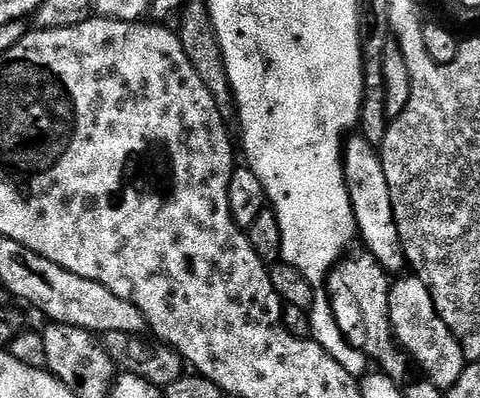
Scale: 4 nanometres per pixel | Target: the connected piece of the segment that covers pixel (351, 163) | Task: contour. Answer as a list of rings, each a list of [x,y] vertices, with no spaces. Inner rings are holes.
[[[359,133],[352,134],[346,138],[343,146],[342,161],[344,163],[344,177],[348,187],[349,201],[352,203],[354,226],[363,241],[364,250],[378,261],[380,267],[389,275],[397,275],[401,269],[405,269],[407,262],[405,252],[399,239],[398,225],[395,223],[394,208],[391,207],[390,188],[387,187],[387,179],[383,172],[380,154],[376,146],[371,145]]]

